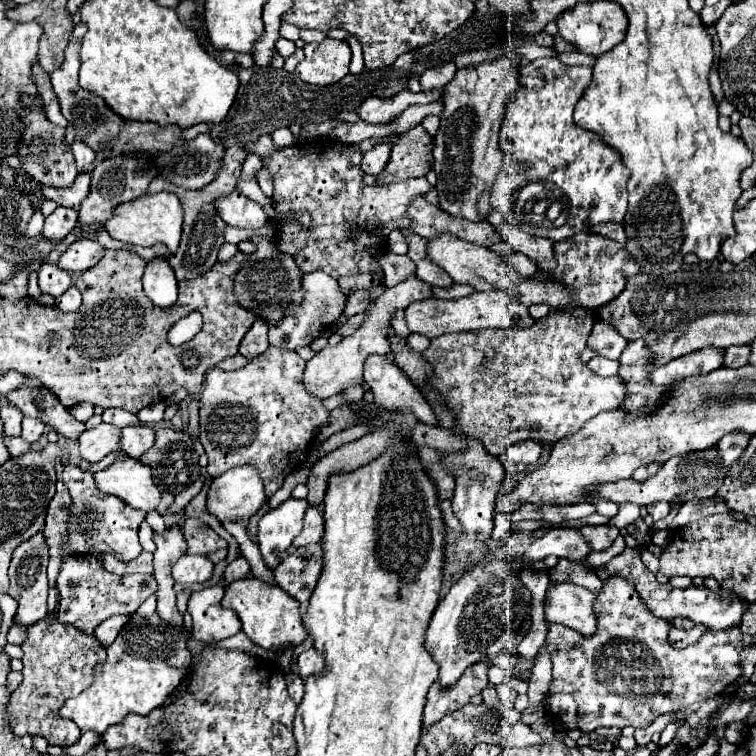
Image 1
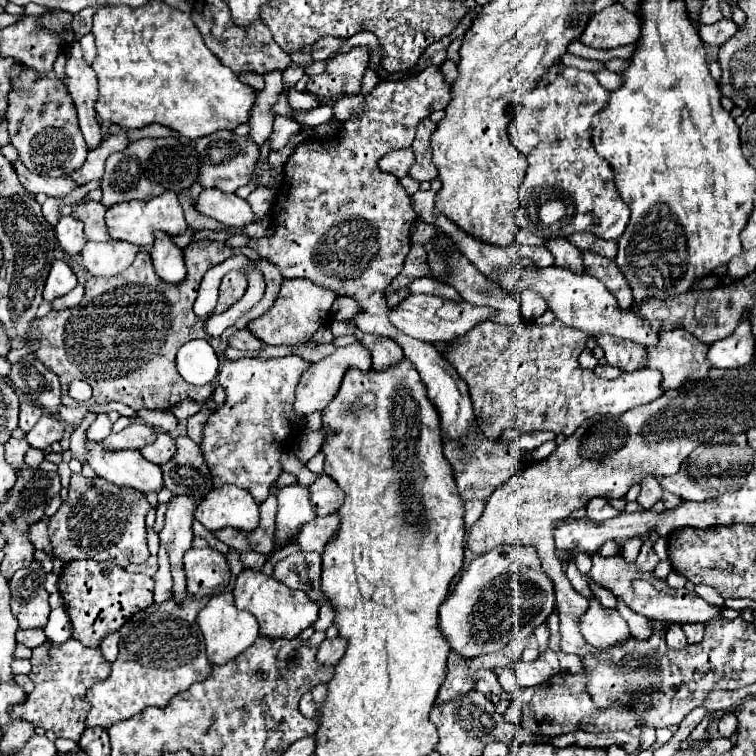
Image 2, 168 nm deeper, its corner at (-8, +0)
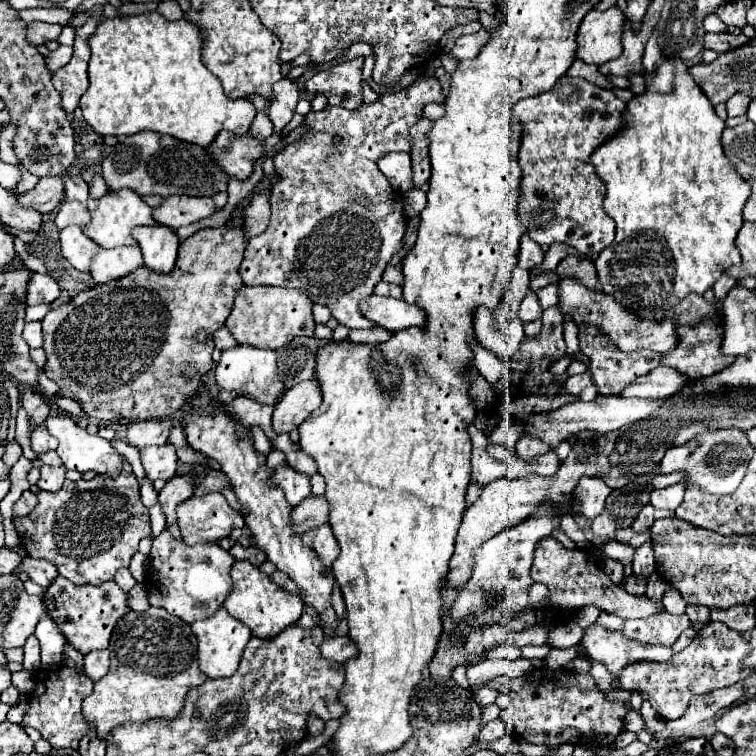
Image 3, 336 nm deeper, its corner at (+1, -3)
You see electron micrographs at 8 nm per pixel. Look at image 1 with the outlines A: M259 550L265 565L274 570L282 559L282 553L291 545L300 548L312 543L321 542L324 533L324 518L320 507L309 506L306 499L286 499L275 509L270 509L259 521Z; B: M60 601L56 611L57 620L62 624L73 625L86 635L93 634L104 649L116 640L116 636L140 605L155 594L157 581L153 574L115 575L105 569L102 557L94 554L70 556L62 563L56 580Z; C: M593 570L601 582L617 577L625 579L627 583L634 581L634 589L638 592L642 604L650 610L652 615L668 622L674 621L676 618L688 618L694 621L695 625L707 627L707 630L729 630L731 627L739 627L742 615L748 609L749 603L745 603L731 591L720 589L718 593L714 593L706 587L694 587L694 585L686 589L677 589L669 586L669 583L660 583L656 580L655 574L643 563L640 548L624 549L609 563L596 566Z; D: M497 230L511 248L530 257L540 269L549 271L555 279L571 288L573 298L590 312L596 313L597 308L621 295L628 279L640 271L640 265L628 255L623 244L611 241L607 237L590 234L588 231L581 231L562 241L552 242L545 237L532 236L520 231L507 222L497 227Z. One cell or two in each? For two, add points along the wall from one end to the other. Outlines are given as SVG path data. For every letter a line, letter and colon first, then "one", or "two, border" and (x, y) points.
A: two, border (308, 505), (303, 516), (301, 531), (293, 539), (292, 544)
B: two, border (128, 616), (125, 614), (109, 616), (93, 631), (93, 634)
C: one
D: two, border (554, 242), (553, 250), (556, 265), (550, 272)

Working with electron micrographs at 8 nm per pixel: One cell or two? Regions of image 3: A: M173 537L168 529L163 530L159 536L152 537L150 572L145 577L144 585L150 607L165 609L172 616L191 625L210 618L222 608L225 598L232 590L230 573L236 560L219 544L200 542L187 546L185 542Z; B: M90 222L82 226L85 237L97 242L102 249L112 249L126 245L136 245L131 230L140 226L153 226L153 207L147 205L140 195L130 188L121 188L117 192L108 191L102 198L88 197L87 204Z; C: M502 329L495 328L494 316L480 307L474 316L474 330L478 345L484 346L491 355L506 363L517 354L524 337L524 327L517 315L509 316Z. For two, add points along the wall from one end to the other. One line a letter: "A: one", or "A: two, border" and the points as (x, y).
A: one
B: one
C: one

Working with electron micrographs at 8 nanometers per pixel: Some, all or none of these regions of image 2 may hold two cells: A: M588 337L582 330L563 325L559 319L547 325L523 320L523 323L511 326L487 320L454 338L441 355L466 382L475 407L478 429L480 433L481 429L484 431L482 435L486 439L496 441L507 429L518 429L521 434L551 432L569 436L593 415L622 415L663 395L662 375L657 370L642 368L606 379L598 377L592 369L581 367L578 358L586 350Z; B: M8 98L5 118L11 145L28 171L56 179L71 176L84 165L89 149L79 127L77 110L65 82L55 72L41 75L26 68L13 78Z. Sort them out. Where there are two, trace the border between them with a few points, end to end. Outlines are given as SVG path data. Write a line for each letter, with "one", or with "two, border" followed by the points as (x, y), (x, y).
A: one
B: one

